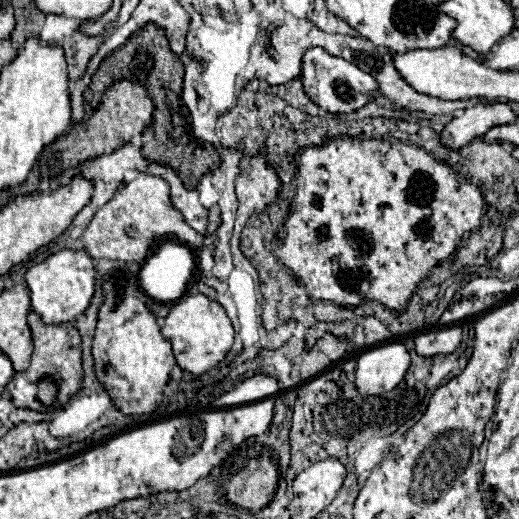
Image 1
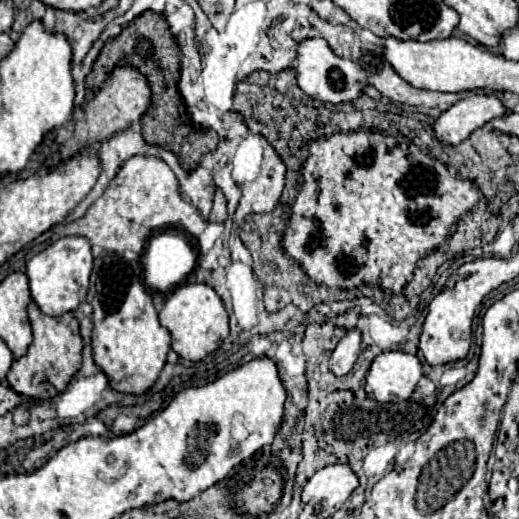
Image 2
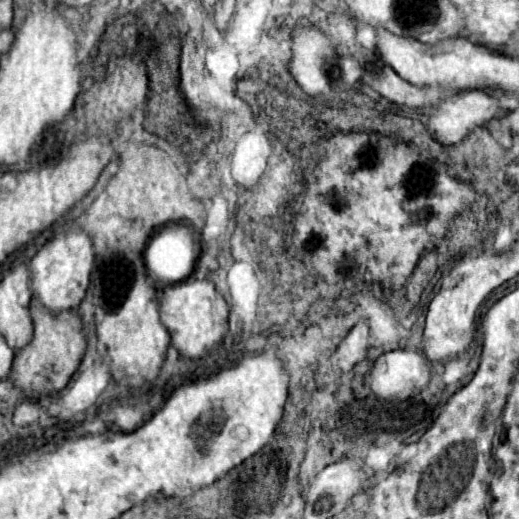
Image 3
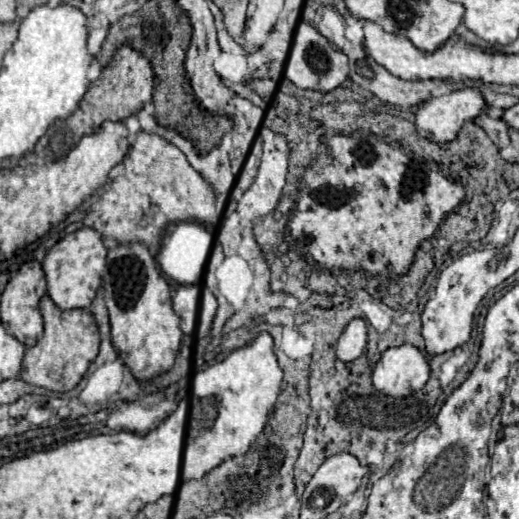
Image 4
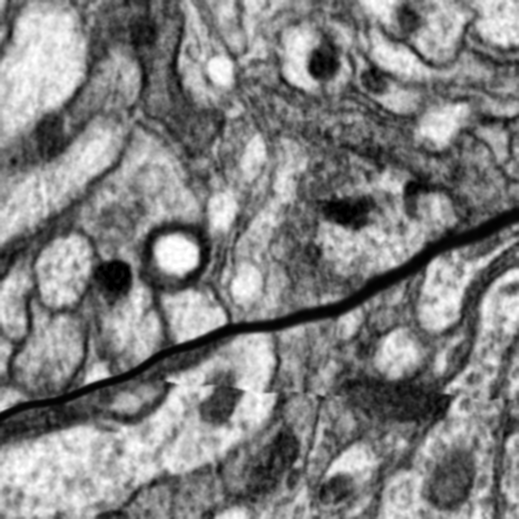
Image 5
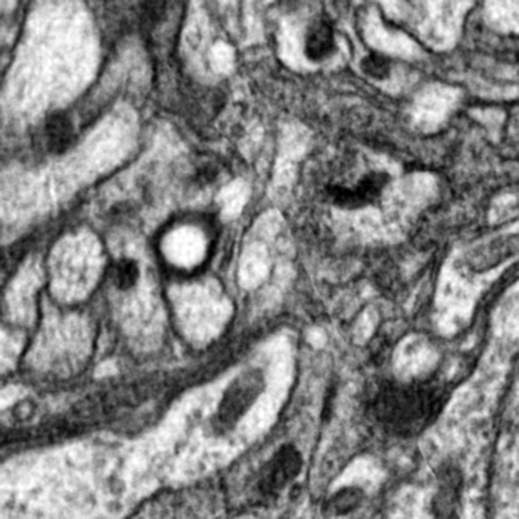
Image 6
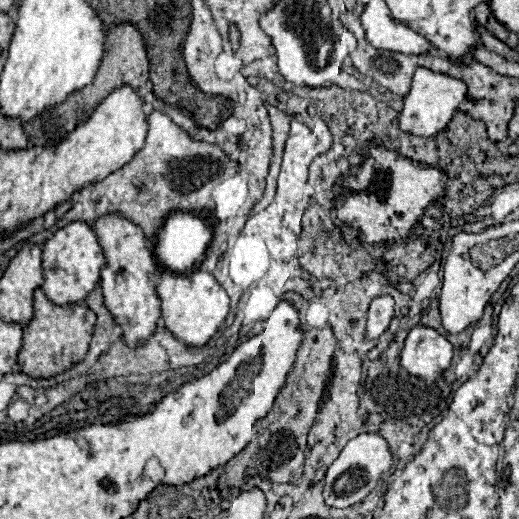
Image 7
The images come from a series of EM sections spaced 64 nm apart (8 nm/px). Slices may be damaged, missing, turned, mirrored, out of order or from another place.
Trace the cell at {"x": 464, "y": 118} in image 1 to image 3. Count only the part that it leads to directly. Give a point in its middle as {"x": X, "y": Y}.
{"x": 454, "y": 119}

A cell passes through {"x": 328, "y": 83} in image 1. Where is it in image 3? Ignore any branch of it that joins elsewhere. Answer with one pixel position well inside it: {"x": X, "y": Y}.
{"x": 317, "y": 67}

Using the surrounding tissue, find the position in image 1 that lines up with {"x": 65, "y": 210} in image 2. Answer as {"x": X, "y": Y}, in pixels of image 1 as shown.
{"x": 68, "y": 216}

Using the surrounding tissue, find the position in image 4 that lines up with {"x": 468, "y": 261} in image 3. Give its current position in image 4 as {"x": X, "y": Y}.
{"x": 465, "y": 260}

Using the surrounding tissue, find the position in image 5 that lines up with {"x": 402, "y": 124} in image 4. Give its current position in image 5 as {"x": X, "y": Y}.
{"x": 406, "y": 136}

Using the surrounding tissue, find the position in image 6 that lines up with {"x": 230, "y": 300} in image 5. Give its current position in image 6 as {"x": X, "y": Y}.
{"x": 236, "y": 293}

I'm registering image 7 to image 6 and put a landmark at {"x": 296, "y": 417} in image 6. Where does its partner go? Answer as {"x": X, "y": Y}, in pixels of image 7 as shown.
{"x": 292, "y": 401}

